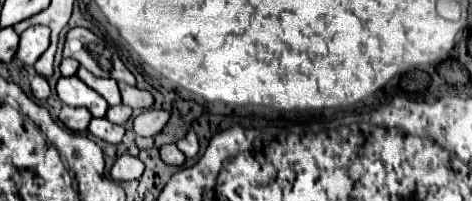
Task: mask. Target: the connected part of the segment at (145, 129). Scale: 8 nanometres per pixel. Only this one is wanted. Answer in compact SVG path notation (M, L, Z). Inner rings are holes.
M145 110L135 118L135 132L139 136L155 136L163 130L163 126L169 120L167 110Z

